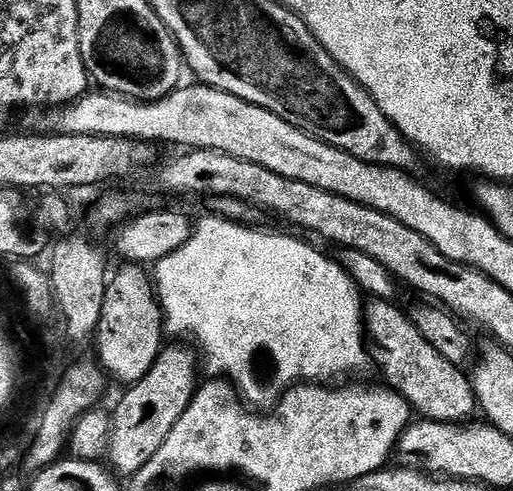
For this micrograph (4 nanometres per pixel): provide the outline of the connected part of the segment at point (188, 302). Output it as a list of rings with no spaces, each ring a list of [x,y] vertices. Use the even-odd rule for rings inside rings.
[[[218,216],[210,217],[201,219],[199,223],[195,222],[185,244],[182,244],[181,248],[177,248],[175,252],[165,256],[153,266],[153,289],[162,310],[166,333],[168,335],[171,333],[175,337],[172,339],[175,340],[181,340],[177,338],[192,338],[199,345],[200,351],[198,350],[198,353],[201,355],[202,365],[204,362],[208,372],[211,373],[208,375],[222,376],[229,380],[244,399],[247,397],[252,402],[252,404],[250,403],[252,407],[267,408],[280,397],[282,391],[296,384],[331,384],[336,380],[346,379],[343,378],[346,374],[355,374],[358,370],[363,370],[369,366],[369,355],[363,329],[365,298],[355,281],[339,266],[334,257],[327,255],[326,258],[317,247],[310,246],[309,243],[302,242],[299,238],[290,238],[287,234],[270,234],[267,230],[255,230],[259,228],[251,224],[231,222],[228,218]],[[262,354],[271,358],[271,370],[275,373],[276,387],[271,382],[259,382],[259,374],[255,371],[255,365],[258,364]]]

